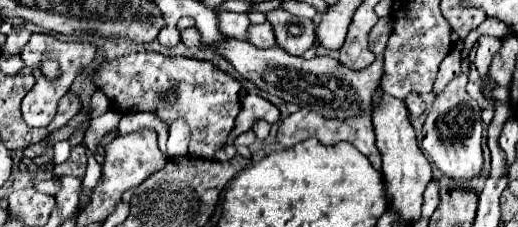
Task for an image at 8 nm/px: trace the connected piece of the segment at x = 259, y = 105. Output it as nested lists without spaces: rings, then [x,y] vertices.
[[[247,95],[241,101],[241,113],[237,117],[235,129],[233,129],[233,133],[231,133],[227,143],[233,143],[233,139],[239,133],[249,131],[257,119],[265,119],[269,123],[275,123],[275,121],[279,121],[279,109],[271,101],[267,101],[267,99],[259,97],[259,95]]]

